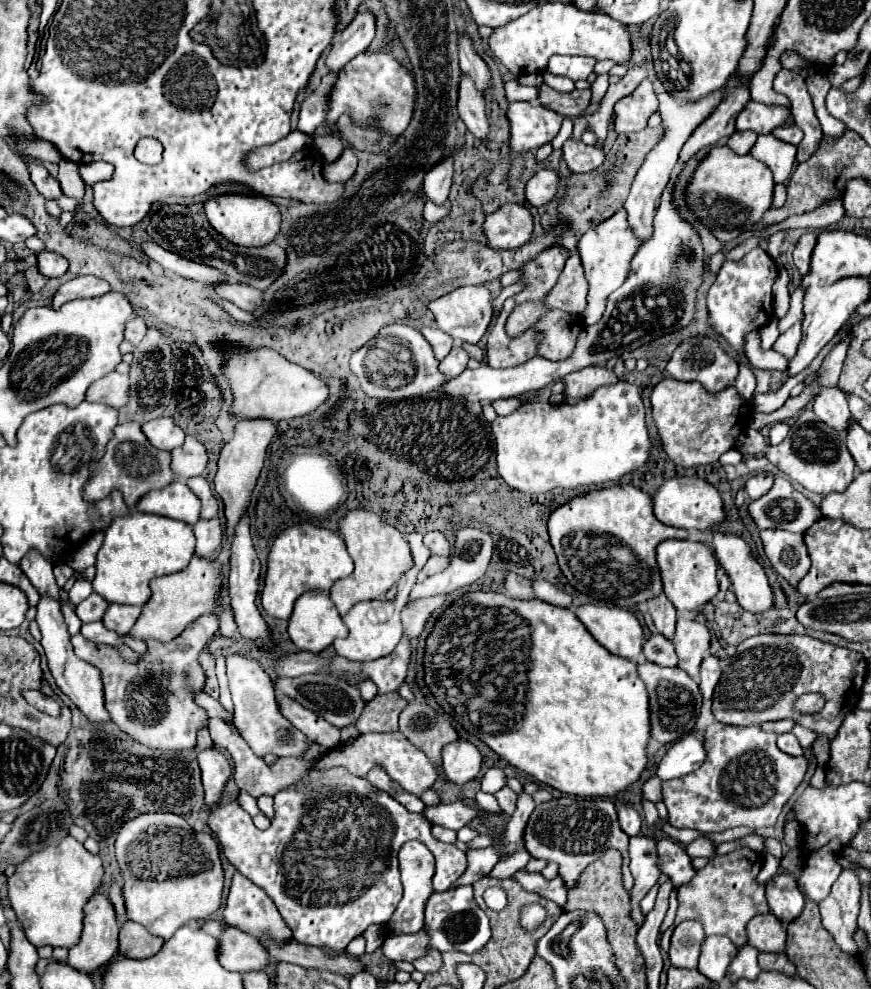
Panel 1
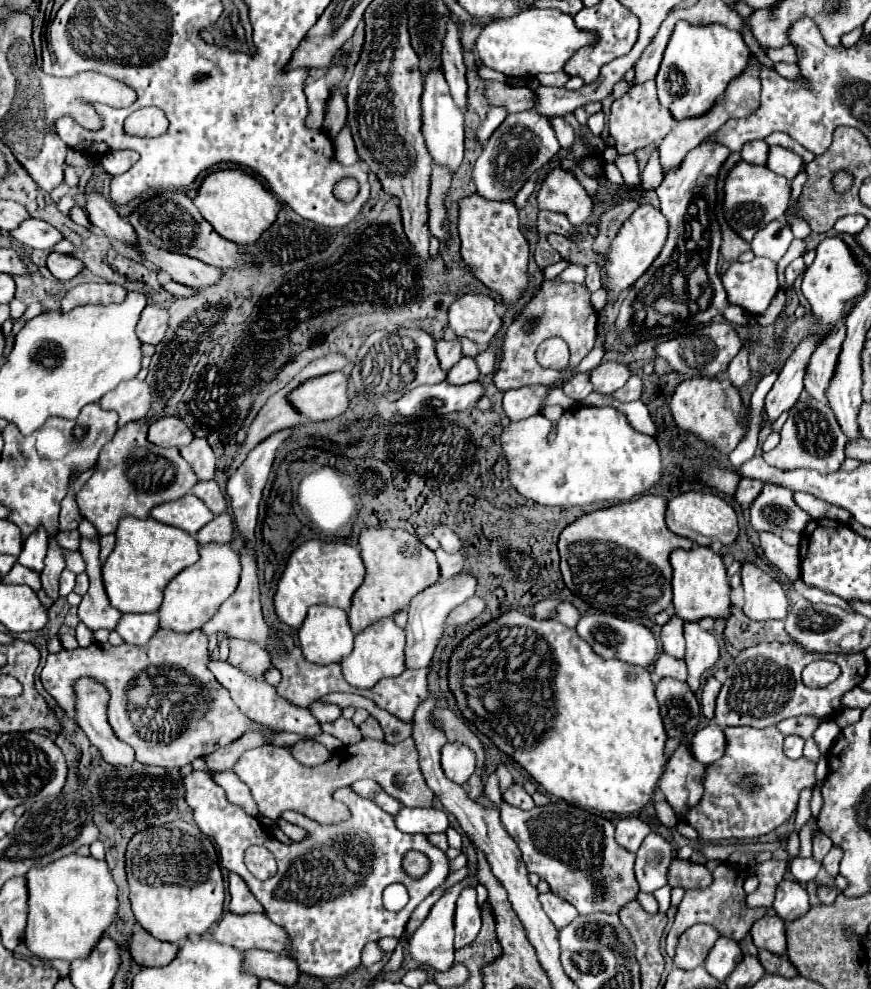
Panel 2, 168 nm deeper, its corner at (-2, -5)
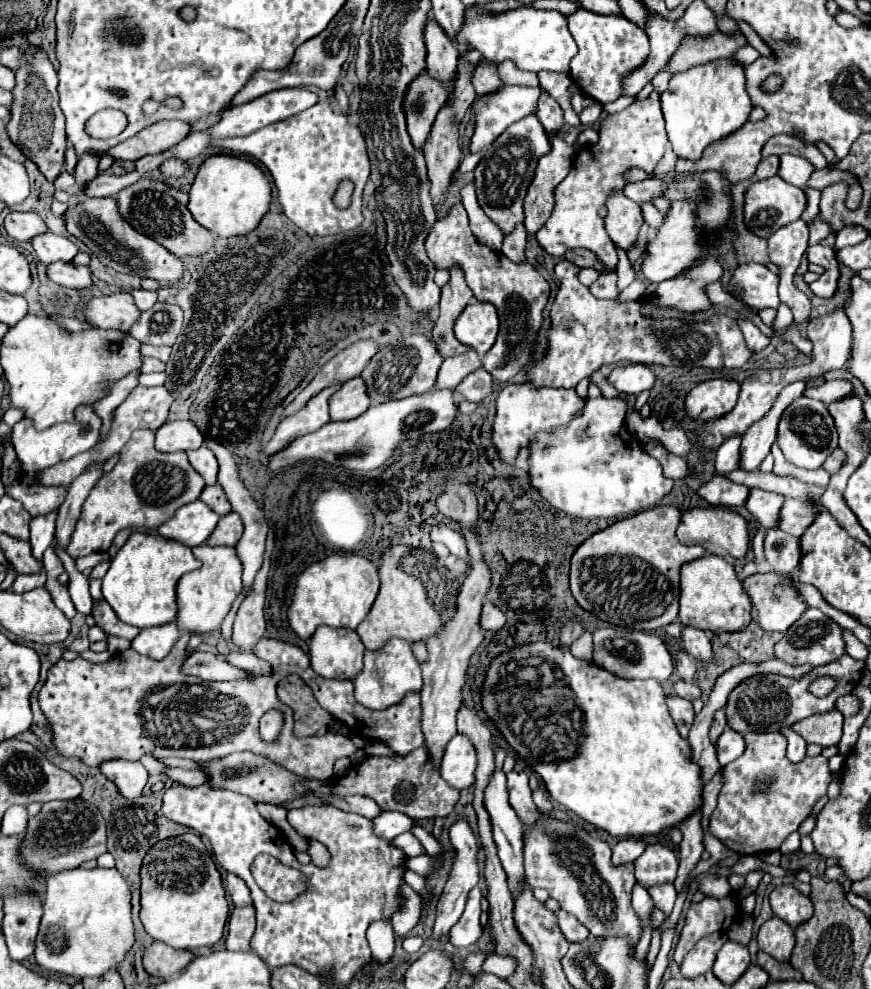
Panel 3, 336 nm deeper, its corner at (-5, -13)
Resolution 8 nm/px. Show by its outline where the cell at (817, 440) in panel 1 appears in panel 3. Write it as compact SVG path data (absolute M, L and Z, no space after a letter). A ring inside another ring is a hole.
M798 397L782 415L778 425L778 447L782 449L786 461L790 461L794 467L802 469L820 469L826 461L826 457L838 447L838 433L834 427L834 419L830 417L826 405L820 401Z

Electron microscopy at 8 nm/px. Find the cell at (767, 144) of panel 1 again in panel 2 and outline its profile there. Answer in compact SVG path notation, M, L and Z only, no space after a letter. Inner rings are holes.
M771 147L767 167L791 181L803 169L803 159L785 147Z

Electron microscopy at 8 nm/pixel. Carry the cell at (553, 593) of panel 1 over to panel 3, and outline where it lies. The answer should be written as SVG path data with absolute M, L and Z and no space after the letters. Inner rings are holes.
M584 631L582 637L578 637L572 645L570 645L572 655L580 657L580 659L588 659L592 661L592 635L588 631Z

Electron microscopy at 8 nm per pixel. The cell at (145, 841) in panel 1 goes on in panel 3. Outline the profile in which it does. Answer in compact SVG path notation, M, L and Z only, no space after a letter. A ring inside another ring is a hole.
M184 833L152 845L142 861L140 921L152 939L174 949L212 947L224 931L230 907L220 873L200 835Z

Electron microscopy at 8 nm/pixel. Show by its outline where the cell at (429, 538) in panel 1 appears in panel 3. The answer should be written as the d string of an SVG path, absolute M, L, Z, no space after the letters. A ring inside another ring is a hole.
M438 525L438 527L432 529L430 539L444 543L444 545L450 549L450 553L452 553L454 557L458 557L458 559L466 559L466 557L468 557L466 539L462 537L460 531L454 531L454 529L446 527L446 525Z

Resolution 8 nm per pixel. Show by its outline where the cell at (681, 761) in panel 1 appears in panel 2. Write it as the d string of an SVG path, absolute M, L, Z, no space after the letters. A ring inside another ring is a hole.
M709 723L707 727L699 729L691 739L693 755L697 757L697 761L703 761L705 765L711 765L713 761L721 759L725 745L725 733L717 723Z

